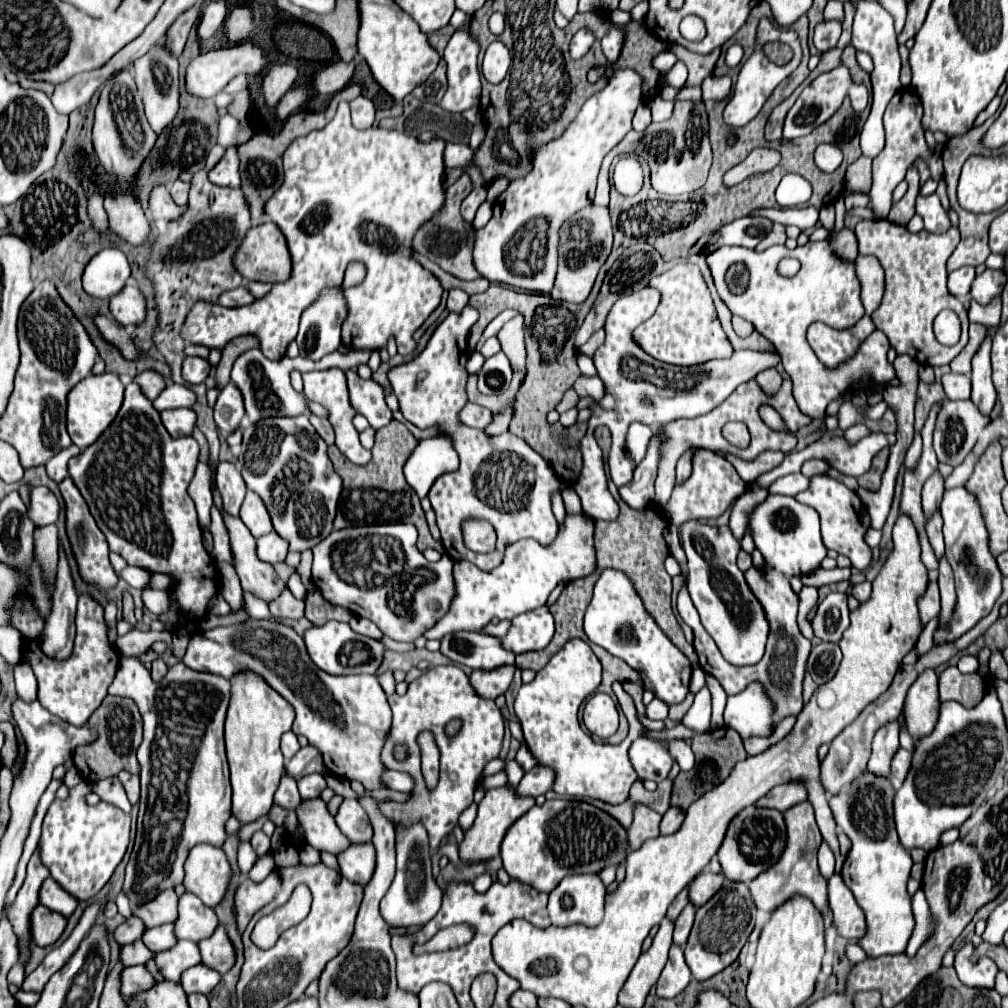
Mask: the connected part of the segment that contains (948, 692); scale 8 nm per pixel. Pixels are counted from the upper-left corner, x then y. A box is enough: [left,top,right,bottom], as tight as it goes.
[940,666,986,706]

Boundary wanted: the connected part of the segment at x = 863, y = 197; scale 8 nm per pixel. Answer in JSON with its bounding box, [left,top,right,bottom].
[844,194,868,210]

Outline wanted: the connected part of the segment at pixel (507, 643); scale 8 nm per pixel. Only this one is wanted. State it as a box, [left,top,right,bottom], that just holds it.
[502,606,554,654]

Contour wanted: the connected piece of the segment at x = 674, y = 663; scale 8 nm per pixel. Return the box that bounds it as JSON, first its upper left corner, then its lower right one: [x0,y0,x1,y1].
[584,570,692,706]

